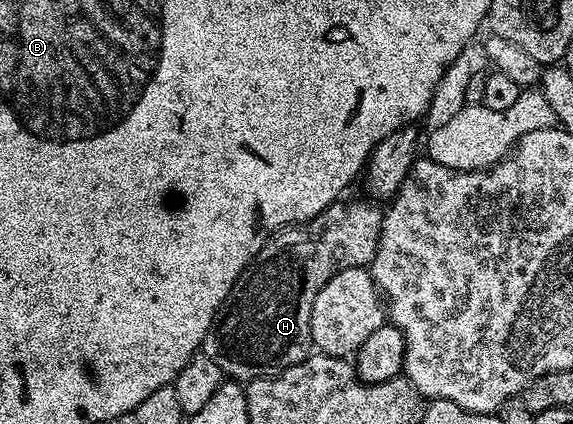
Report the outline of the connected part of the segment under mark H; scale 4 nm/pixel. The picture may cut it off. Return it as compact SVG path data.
M340 199L330 205L321 215L290 227L284 227L268 236L261 251L252 259L247 270L233 283L223 306L215 313L213 323L205 335L201 351L228 378L246 383L258 377L272 377L297 363L301 363L312 352L309 315L313 315L313 299L317 291L333 279L335 273L349 267L362 269L370 266L379 246L383 226L384 210L370 200L347 201Z

